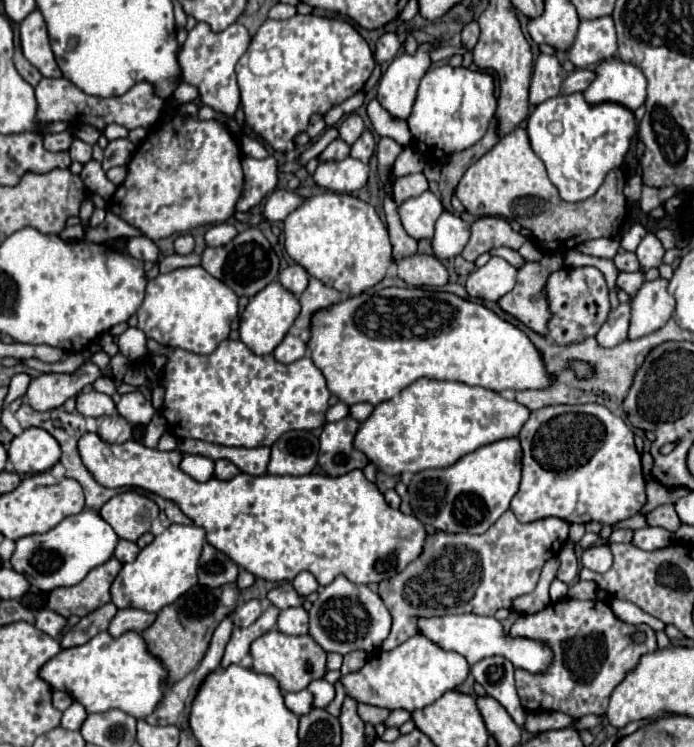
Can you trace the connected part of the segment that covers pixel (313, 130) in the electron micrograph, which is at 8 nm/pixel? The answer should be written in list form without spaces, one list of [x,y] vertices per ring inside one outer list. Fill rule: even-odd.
[[[314,114],[314,116],[312,116],[312,120],[310,120],[310,124],[308,124],[306,134],[308,134],[310,138],[318,138],[324,130],[326,130],[326,124],[324,124],[322,116],[320,116],[320,114]]]

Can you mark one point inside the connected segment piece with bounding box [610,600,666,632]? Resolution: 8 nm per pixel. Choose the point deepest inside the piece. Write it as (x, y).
(626, 611)

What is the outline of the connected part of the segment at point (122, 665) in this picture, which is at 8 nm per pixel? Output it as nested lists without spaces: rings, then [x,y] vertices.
[[[100,632],[90,642],[62,650],[58,656],[48,660],[42,666],[40,676],[54,690],[70,692],[74,702],[80,702],[88,714],[118,708],[134,718],[146,718],[152,714],[170,686],[166,668],[154,654],[150,654],[138,632],[126,632],[120,638]]]

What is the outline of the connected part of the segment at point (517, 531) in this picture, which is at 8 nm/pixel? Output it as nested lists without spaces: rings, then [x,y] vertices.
[[[506,510],[484,534],[446,534],[436,532],[430,534],[422,554],[408,564],[402,572],[394,578],[382,580],[378,594],[384,600],[390,616],[392,616],[392,630],[390,636],[384,640],[380,650],[392,650],[400,646],[410,636],[418,634],[418,618],[432,618],[432,616],[446,616],[446,614],[480,614],[480,616],[494,616],[496,610],[508,608],[512,610],[512,602],[518,596],[530,594],[540,578],[540,570],[546,560],[558,556],[562,542],[568,540],[568,522],[562,518],[542,518],[530,524],[522,524],[516,516]]]

